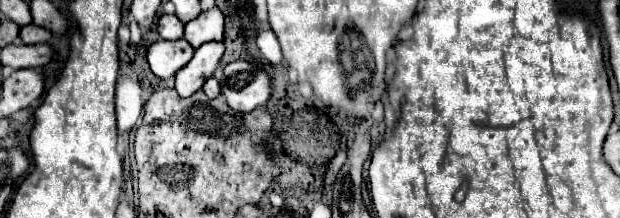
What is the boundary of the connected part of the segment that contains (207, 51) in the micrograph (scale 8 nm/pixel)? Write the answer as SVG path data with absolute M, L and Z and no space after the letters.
M224 42L202 44L202 48L196 50L190 64L176 74L176 92L182 98L188 98L194 92L198 92L204 86L204 82L210 76L214 76L222 54L224 54Z

